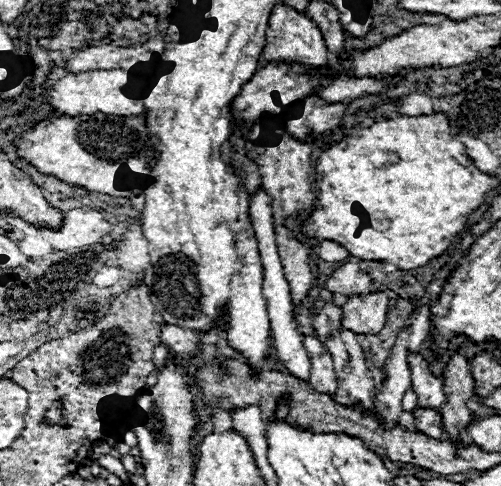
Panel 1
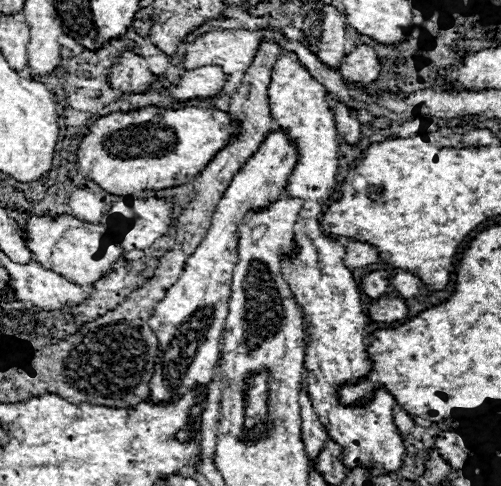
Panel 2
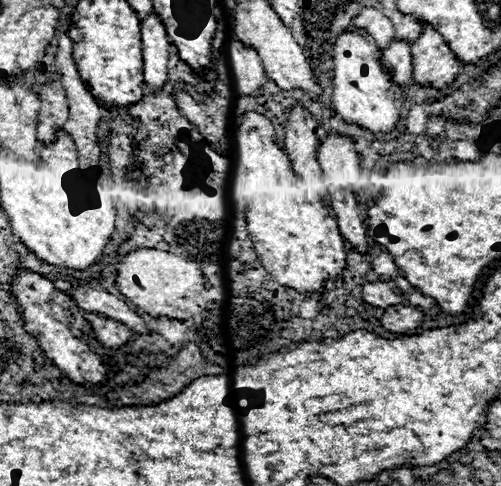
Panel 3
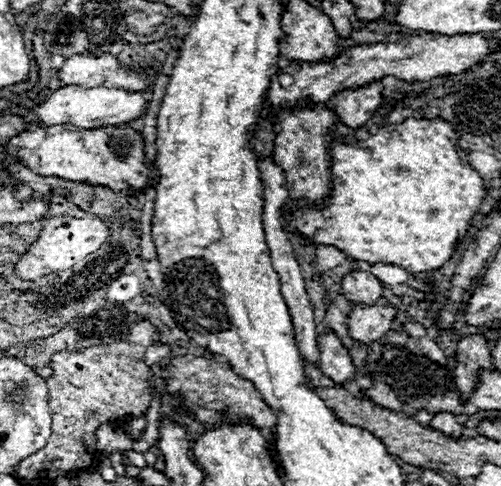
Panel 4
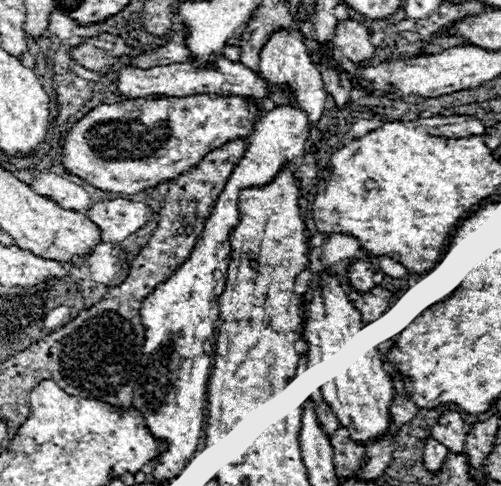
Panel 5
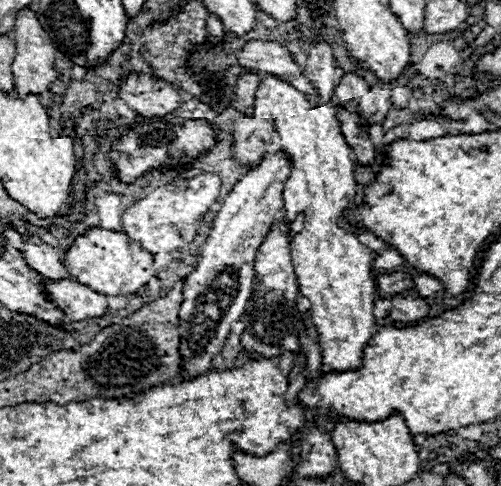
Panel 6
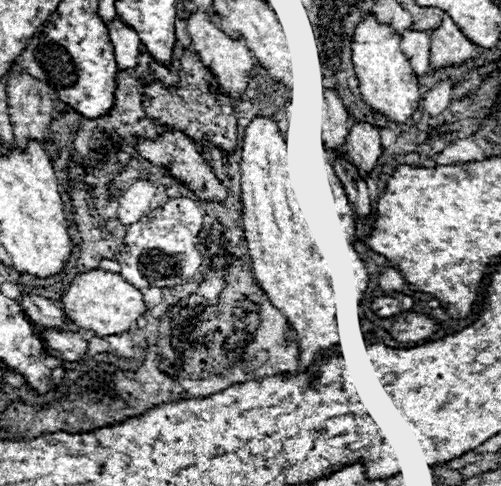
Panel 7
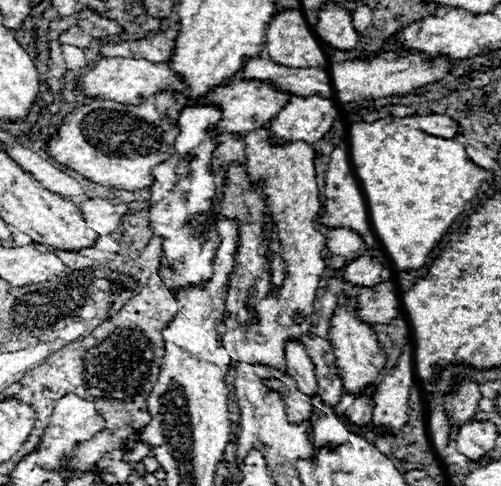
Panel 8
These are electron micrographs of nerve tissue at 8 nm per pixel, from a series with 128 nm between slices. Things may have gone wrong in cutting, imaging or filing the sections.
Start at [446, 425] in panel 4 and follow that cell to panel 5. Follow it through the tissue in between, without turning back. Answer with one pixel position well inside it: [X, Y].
[435, 454]

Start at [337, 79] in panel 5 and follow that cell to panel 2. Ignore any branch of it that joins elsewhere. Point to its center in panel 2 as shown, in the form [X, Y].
[349, 128]

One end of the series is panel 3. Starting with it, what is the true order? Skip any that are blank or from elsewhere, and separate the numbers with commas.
3, 7, 6, 2, 5, 8, 1, 4

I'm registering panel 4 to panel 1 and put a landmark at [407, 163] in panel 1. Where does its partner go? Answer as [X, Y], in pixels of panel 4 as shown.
[424, 172]

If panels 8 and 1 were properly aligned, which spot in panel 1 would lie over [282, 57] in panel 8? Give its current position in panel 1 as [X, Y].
[278, 68]

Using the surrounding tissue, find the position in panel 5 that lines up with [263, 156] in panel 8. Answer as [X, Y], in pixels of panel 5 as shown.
[252, 160]

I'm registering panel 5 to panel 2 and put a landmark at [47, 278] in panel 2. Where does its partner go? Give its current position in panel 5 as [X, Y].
[42, 272]

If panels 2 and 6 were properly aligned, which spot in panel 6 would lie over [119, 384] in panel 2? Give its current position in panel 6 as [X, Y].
[130, 383]

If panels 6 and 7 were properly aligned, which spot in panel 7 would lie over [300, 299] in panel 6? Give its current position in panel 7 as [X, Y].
[272, 328]

